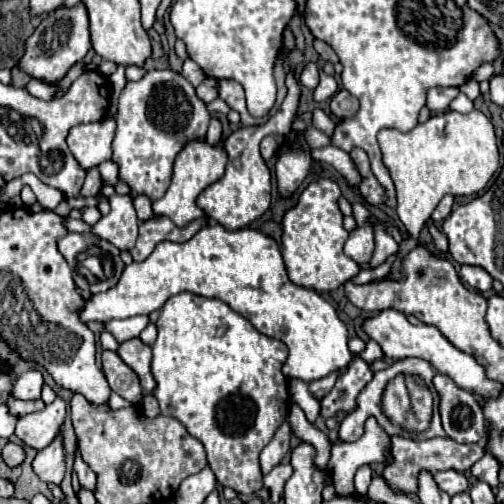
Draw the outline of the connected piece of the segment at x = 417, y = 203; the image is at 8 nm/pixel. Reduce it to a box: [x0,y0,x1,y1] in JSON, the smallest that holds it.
[379,110,499,280]

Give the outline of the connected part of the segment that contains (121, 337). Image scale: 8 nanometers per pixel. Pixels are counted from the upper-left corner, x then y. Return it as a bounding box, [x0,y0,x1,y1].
[105,316,149,342]

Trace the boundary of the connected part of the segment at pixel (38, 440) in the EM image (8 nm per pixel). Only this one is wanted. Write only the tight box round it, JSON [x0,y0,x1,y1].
[15,398,65,450]

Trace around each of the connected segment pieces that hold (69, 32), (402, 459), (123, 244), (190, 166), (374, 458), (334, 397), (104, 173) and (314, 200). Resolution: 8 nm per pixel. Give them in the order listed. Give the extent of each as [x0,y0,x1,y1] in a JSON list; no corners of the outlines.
[[19,2,91,84],[383,436,483,492],[91,194,139,250],[153,142,227,228],[329,416,391,494],[321,354,373,420],[99,162,117,186],[283,178,359,292]]

